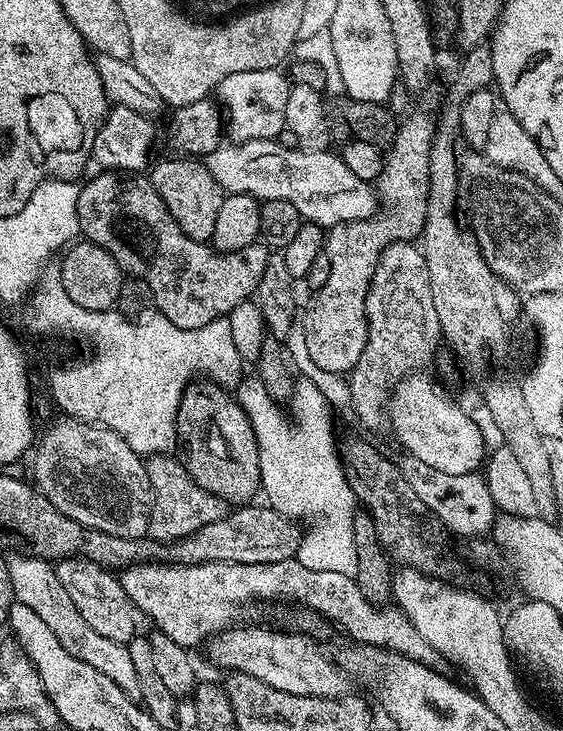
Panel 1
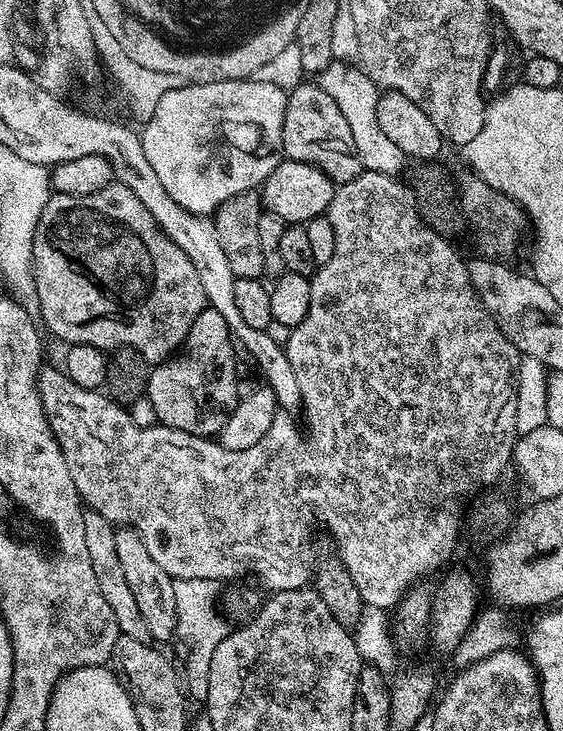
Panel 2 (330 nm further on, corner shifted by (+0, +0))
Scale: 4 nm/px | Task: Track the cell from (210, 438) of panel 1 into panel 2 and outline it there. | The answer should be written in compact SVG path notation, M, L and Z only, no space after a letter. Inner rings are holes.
M204 307L202 314L198 314L198 318L194 318L194 326L190 326L190 334L186 334L179 351L169 356L163 364L155 365L148 373L146 399L153 404L157 421L163 427L182 430L186 434L205 438L215 437L223 429L224 423L236 408L238 381L235 370L237 367L238 355L232 348L232 336L225 319L222 318L222 314L218 314L218 310Z

